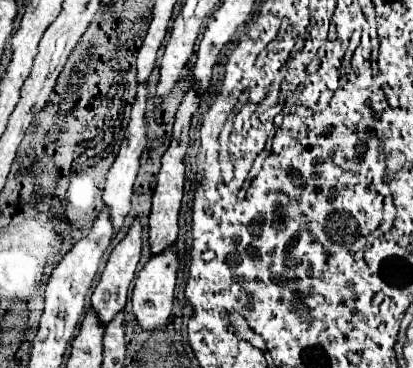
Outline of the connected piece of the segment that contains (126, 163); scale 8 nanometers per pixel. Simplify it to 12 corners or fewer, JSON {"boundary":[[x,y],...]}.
{"boundary":[[147,84],[137,86],[131,120],[109,170],[103,202],[113,236],[131,210],[147,146]]}

